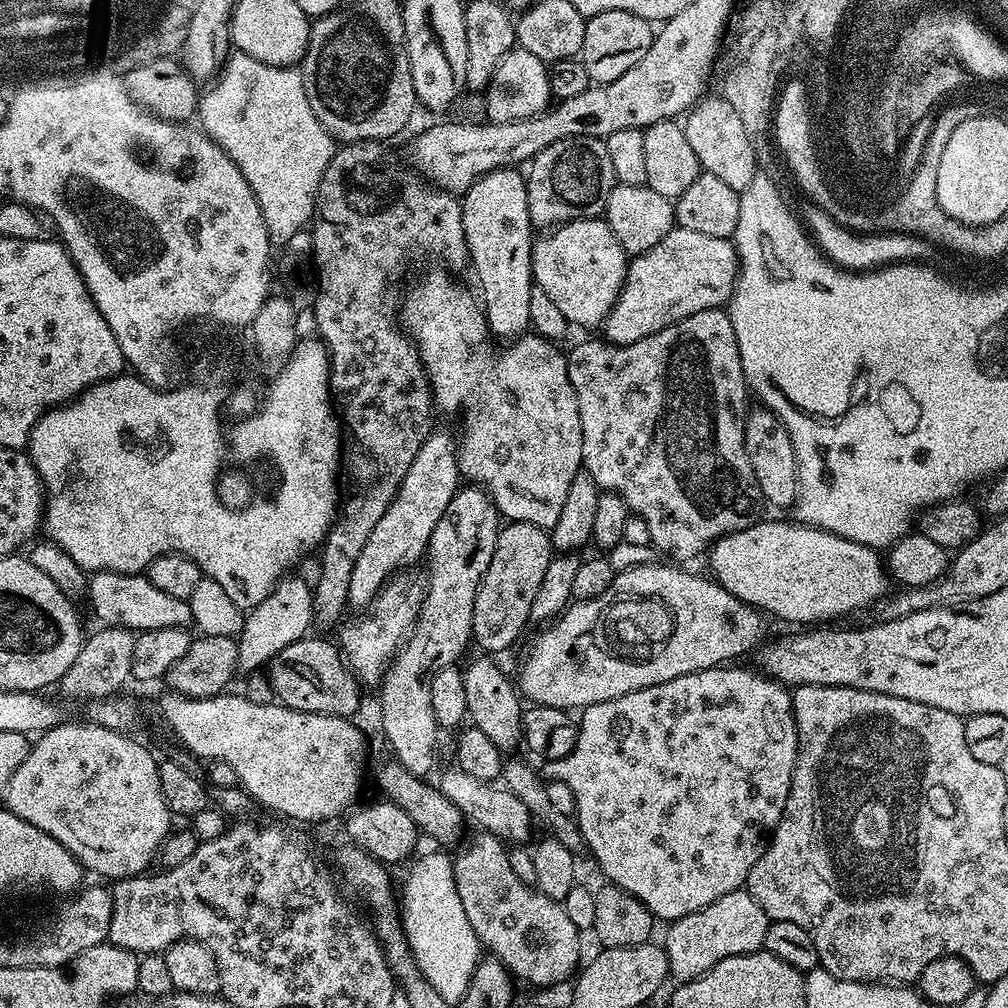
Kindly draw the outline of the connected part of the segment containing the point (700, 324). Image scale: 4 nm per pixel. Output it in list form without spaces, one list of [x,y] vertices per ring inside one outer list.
[[[711,308],[698,314],[690,314],[690,318],[682,318],[677,324],[666,326],[666,330],[650,334],[650,338],[642,338],[629,344],[609,344],[607,339],[599,339],[584,340],[581,344],[574,345],[572,352],[567,353],[570,386],[574,386],[574,394],[578,398],[578,414],[582,418],[583,471],[588,472],[590,478],[594,478],[601,490],[617,492],[626,502],[629,513],[645,520],[650,530],[651,547],[673,556],[668,558],[676,562],[692,560],[699,552],[707,553],[712,545],[724,536],[734,534],[738,530],[746,530],[757,523],[762,516],[760,504],[762,505],[764,495],[758,486],[758,478],[754,478],[754,466],[750,466],[744,437],[744,418],[750,411],[750,389],[744,381],[742,358],[738,354],[734,326],[727,311],[724,308]]]

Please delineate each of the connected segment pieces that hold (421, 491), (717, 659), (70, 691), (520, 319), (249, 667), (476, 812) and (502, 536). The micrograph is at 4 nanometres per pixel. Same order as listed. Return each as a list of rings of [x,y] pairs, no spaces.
[[[440,430],[433,431],[426,442],[422,442],[418,454],[414,454],[414,462],[410,462],[406,478],[396,491],[395,500],[386,514],[382,514],[378,526],[374,526],[374,534],[366,538],[366,546],[362,546],[362,554],[358,554],[358,562],[354,562],[354,571],[350,574],[349,605],[371,605],[384,591],[384,585],[397,574],[403,573],[400,572],[403,568],[425,559],[434,528],[446,514],[447,506],[462,484],[457,447],[453,433],[451,436]]]
[[[652,563],[617,571],[614,582],[610,582],[601,596],[569,604],[562,615],[541,627],[544,629],[537,634],[520,668],[518,692],[525,701],[551,708],[583,710],[598,702],[622,698],[622,694],[658,686],[691,672],[727,665],[735,661],[732,660],[735,656],[746,655],[765,639],[765,617],[751,604],[744,604],[727,592],[715,579],[683,572],[680,569],[683,567],[671,563]]]
[[[107,626],[99,629],[87,637],[78,654],[74,658],[74,666],[66,670],[64,677],[60,679],[58,691],[68,700],[84,700],[83,702],[95,702],[105,700],[107,696],[117,695],[124,683],[132,680],[132,663],[134,662],[134,642],[136,636],[129,629]]]
[[[519,167],[496,168],[485,176],[479,176],[467,192],[463,193],[462,226],[468,247],[470,268],[476,271],[476,280],[480,283],[479,299],[482,301],[484,316],[488,319],[488,331],[493,337],[508,336],[515,338],[527,333],[530,328],[530,290],[534,286],[532,279],[532,246],[534,243],[534,225],[528,209],[528,182],[525,173]]]
[[[289,575],[276,585],[273,592],[261,604],[245,615],[244,625],[236,645],[238,646],[238,669],[241,673],[259,672],[274,659],[290,642],[298,642],[309,635],[312,622],[312,590],[309,581]]]
[[[449,766],[441,774],[438,787],[443,796],[450,798],[450,802],[458,806],[458,810],[464,817],[471,823],[473,820],[477,824],[475,826],[477,829],[494,834],[498,839],[512,846],[524,846],[529,843],[534,819],[525,803],[516,798],[512,792],[487,780],[470,778],[470,774],[466,774],[461,768],[455,766]]]
[[[515,522],[505,523],[499,529],[493,558],[474,598],[472,635],[485,653],[504,652],[519,638],[524,623],[529,623],[534,594],[542,586],[542,574],[546,574],[553,555],[552,537],[545,529]]]

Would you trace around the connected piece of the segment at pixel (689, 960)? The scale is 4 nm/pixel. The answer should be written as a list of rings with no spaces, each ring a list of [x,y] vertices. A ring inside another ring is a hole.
[[[746,890],[726,894],[694,914],[671,921],[667,925],[668,937],[662,940],[664,953],[668,956],[669,973],[677,976],[680,982],[693,980],[722,962],[722,958],[759,952],[764,947],[769,923],[762,906],[758,906]]]

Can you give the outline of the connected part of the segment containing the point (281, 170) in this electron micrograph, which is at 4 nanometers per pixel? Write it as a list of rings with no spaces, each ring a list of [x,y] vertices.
[[[233,51],[215,77],[212,89],[198,100],[198,124],[213,142],[242,170],[262,212],[268,239],[284,246],[297,232],[307,229],[316,211],[316,195],[322,174],[334,151],[334,137],[318,122],[306,98],[299,67],[279,68],[258,62],[245,52]]]

